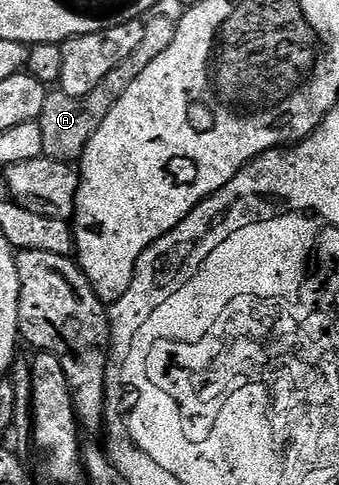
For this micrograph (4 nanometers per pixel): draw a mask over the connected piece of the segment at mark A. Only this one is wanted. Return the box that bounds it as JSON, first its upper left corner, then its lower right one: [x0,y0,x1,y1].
[39,17,176,164]

